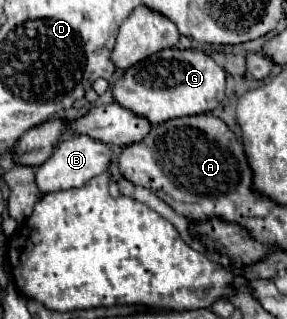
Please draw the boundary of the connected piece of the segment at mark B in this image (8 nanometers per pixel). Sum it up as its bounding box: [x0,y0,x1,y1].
[34,135,110,193]

